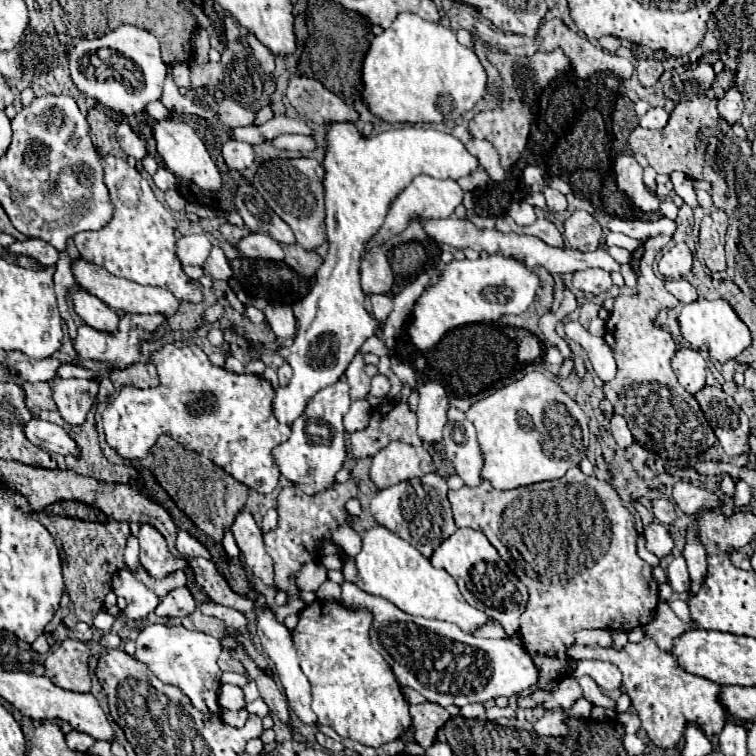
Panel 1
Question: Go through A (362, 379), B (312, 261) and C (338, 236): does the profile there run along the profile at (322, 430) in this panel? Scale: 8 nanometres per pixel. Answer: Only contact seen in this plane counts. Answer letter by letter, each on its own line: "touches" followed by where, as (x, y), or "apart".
A: touches (349, 388)
B: apart
C: touches (306, 405)

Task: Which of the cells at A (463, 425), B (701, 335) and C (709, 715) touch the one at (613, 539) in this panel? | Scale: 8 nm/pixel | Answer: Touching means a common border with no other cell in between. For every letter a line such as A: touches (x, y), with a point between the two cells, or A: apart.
A: touches (473, 486)
B: apart
C: touches (567, 649)

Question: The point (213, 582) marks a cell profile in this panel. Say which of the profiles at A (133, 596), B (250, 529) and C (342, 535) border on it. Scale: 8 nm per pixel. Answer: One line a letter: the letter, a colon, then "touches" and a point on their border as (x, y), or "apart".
A: apart
B: apart
C: apart

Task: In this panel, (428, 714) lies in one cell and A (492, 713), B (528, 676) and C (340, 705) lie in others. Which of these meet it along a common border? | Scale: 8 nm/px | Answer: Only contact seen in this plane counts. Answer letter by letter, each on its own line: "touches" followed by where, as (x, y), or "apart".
A: apart
B: touches (438, 704)
C: touches (410, 715)

